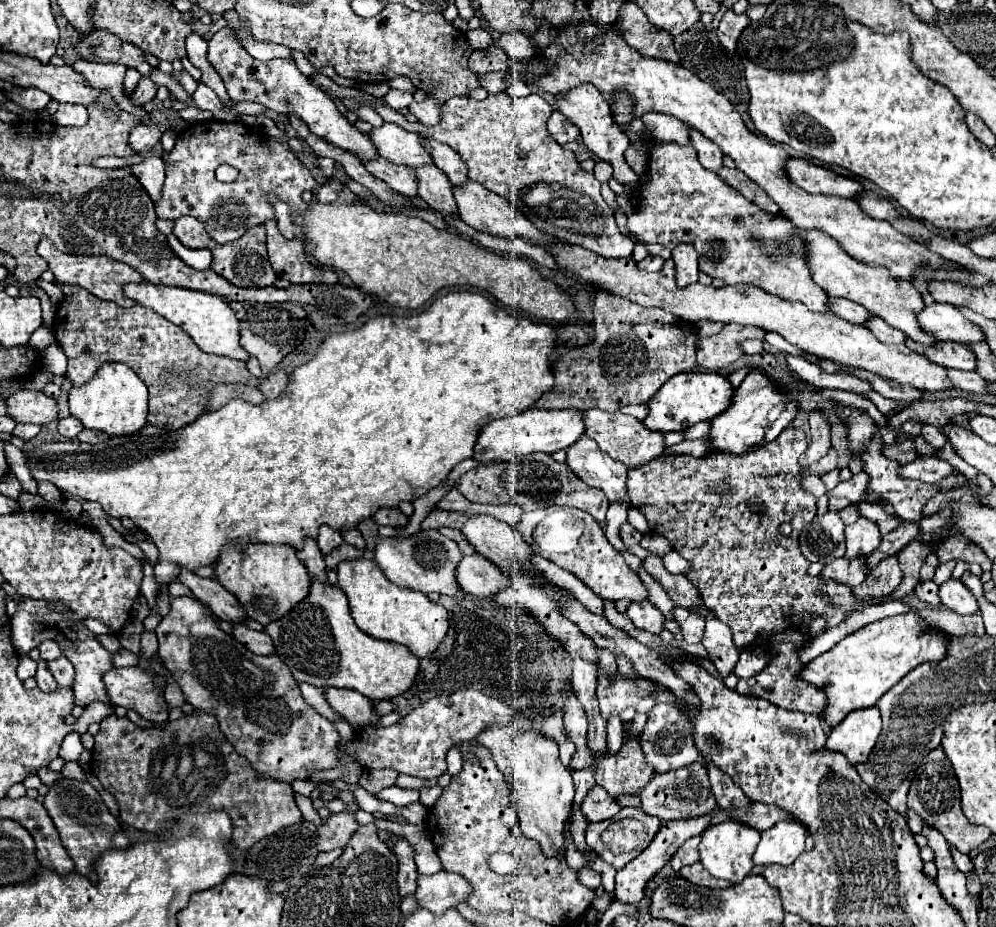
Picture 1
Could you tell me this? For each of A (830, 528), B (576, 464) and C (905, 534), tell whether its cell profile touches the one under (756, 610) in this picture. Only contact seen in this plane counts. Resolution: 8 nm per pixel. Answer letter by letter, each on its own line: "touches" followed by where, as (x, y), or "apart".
A: touches (799, 544)
B: touches (626, 482)
C: touches (906, 544)

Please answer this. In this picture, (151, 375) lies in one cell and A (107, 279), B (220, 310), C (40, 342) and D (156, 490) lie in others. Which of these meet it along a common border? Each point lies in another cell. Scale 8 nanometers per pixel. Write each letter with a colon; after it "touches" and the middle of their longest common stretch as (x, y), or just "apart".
A: touches (102, 298)
B: touches (188, 333)
C: touches (53, 334)
D: touches (177, 428)

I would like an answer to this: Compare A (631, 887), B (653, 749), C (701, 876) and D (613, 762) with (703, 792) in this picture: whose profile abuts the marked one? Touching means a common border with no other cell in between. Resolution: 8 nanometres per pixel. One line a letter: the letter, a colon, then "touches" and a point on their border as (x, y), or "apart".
A: touches (688, 818)
B: touches (677, 768)
C: apart
D: touches (645, 786)

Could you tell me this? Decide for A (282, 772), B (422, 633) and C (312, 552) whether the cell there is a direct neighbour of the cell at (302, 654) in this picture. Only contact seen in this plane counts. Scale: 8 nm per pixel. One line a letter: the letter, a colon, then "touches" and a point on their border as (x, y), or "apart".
A: touches (287, 666)
B: touches (370, 634)
C: touches (320, 579)

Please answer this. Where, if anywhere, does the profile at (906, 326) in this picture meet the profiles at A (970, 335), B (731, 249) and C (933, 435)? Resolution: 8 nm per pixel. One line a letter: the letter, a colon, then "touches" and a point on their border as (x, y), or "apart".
A: touches (922, 327)
B: touches (806, 263)
C: apart

